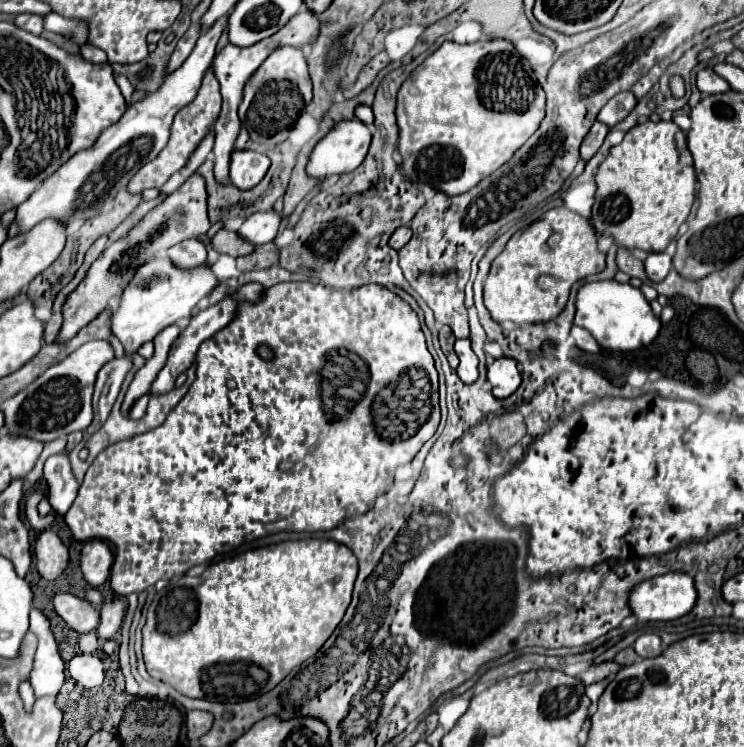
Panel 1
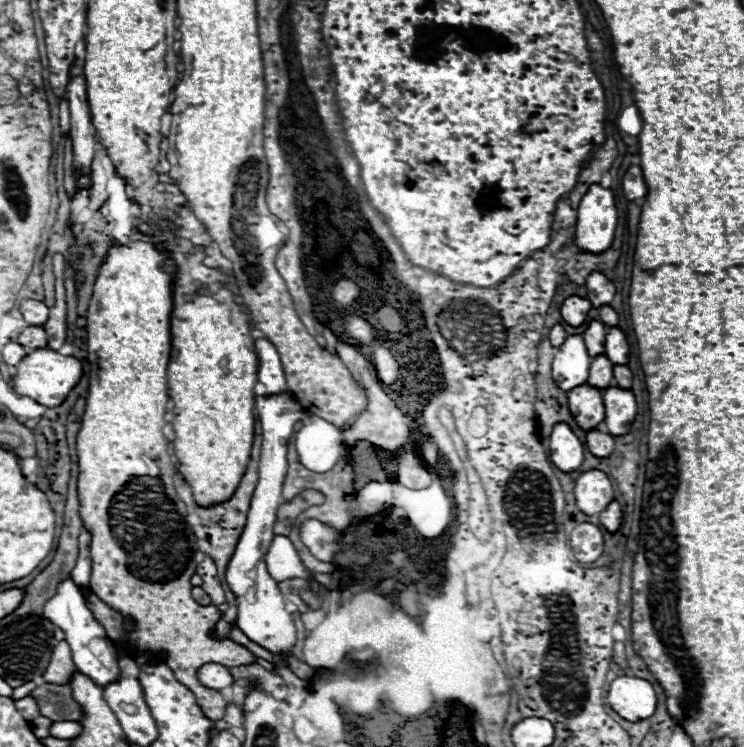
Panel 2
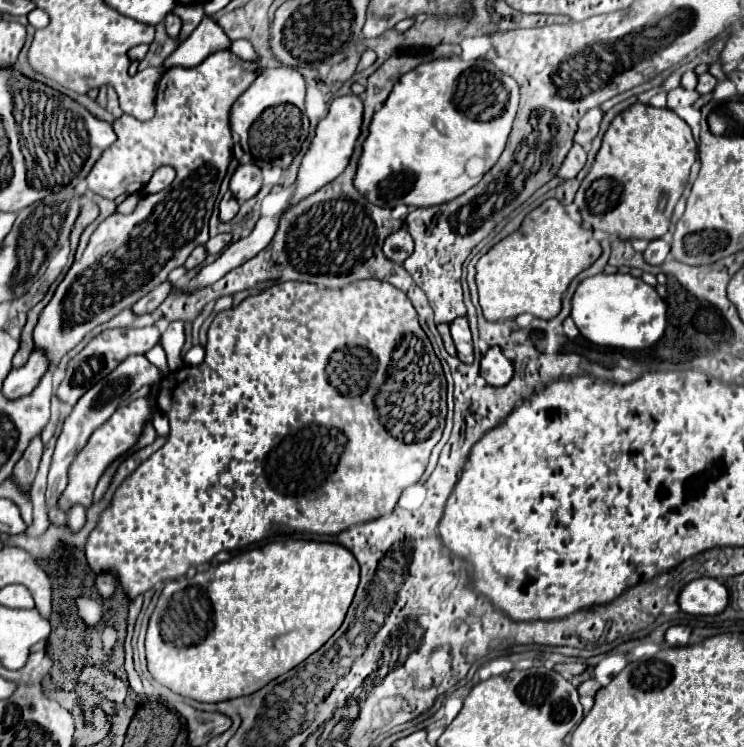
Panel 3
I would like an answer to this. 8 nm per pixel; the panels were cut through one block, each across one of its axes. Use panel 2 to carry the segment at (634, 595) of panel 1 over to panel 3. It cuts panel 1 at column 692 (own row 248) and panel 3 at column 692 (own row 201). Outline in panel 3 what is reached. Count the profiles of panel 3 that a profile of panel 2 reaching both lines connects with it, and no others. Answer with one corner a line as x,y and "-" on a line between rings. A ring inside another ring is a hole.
702,576
682,588
678,604
682,612
694,616
720,614
728,606
728,590
720,580

